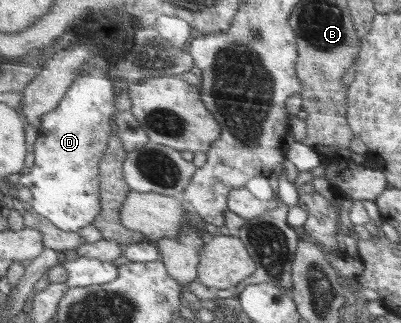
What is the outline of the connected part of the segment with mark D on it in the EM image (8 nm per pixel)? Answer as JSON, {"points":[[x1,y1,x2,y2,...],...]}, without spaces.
{"points":[[91,67,83,72,81,78,74,80,58,107,41,119,41,127,31,150,30,166,22,174,22,182,32,193,28,208,46,217,59,229,77,232,91,224,101,211,97,165,103,157,109,135,112,135,109,123,114,121,117,113,117,109,113,107,116,97,111,79,103,71,99,71,99,68]]}

